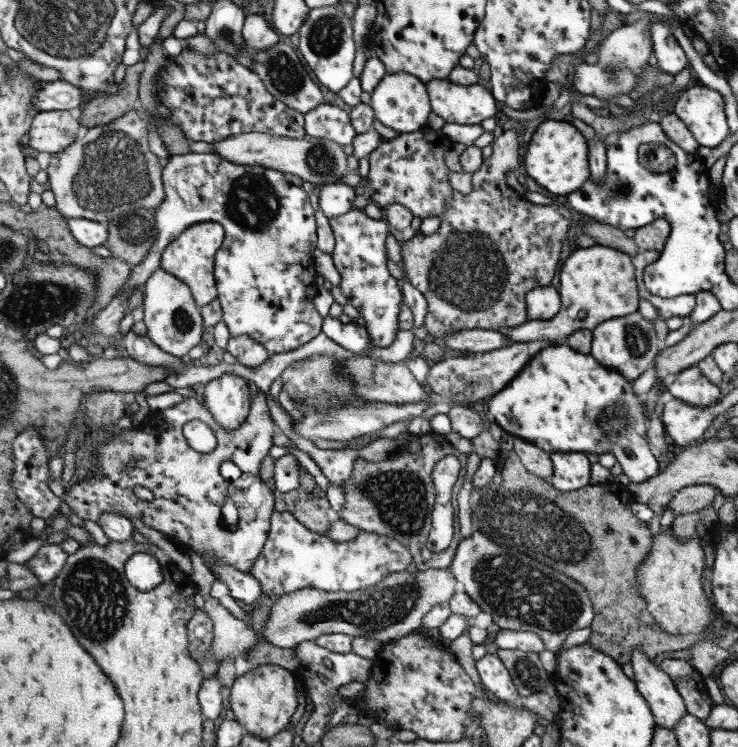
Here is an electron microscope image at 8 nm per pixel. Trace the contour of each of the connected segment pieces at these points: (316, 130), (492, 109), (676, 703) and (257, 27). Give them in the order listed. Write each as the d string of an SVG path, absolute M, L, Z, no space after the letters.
M324 103L304 115L303 133L339 145L350 144L358 136L344 110Z
M433 79L425 82L425 89L429 96L429 105L434 115L437 115L445 121L445 123L459 125L479 125L486 118L494 118L499 108L490 94L490 89L486 84L472 85L451 84L448 79Z
M634 649L629 662L637 692L645 699L656 726L673 730L673 726L686 716L681 695L663 670L657 668L640 650Z
M261 14L245 16L241 29L241 38L245 41L243 41L243 47L237 49L237 58L235 59L241 66L245 66L249 70L253 56L257 52L263 52L269 46L277 44L279 35L262 18Z

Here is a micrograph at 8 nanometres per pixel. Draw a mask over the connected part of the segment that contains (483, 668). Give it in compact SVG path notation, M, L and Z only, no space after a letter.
M488 651L480 660L475 660L474 665L484 688L500 702L518 702L519 694L511 676L496 655Z

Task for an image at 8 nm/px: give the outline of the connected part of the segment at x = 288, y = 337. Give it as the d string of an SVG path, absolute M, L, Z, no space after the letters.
M209 153L172 155L163 163L161 184L163 202L153 212L158 236L141 262L131 266L127 282L109 304L91 320L82 321L89 325L93 340L106 341L119 332L127 297L160 268L163 249L185 228L207 221L217 222L224 231L221 247L213 256L213 279L229 337L247 335L277 353L293 350L321 332L323 317L313 307L317 272L311 252L316 248L316 224L309 196L301 186L289 183L281 172L231 164Z

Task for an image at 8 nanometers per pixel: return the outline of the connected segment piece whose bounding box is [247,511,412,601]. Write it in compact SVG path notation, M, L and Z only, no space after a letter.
M273 511L263 548L247 574L257 580L263 597L271 601L306 587L322 592L355 592L393 572L405 571L411 561L407 548L392 538L359 530L353 540L336 543L305 528L291 513Z

